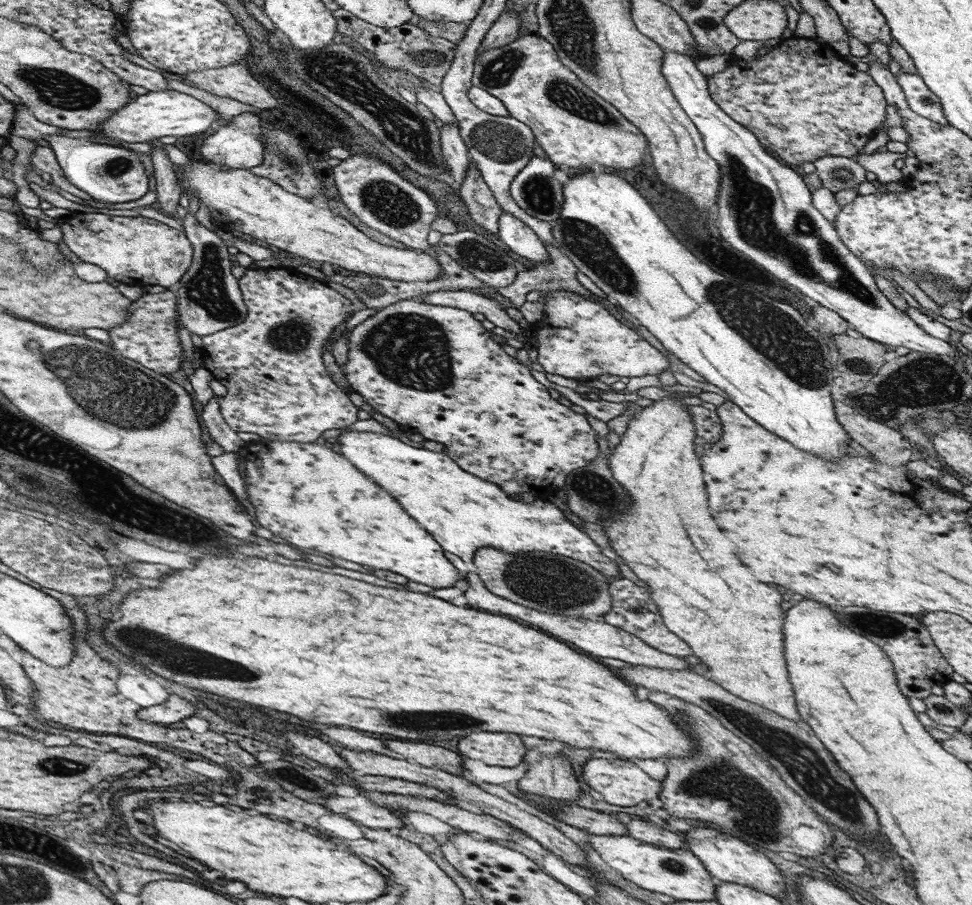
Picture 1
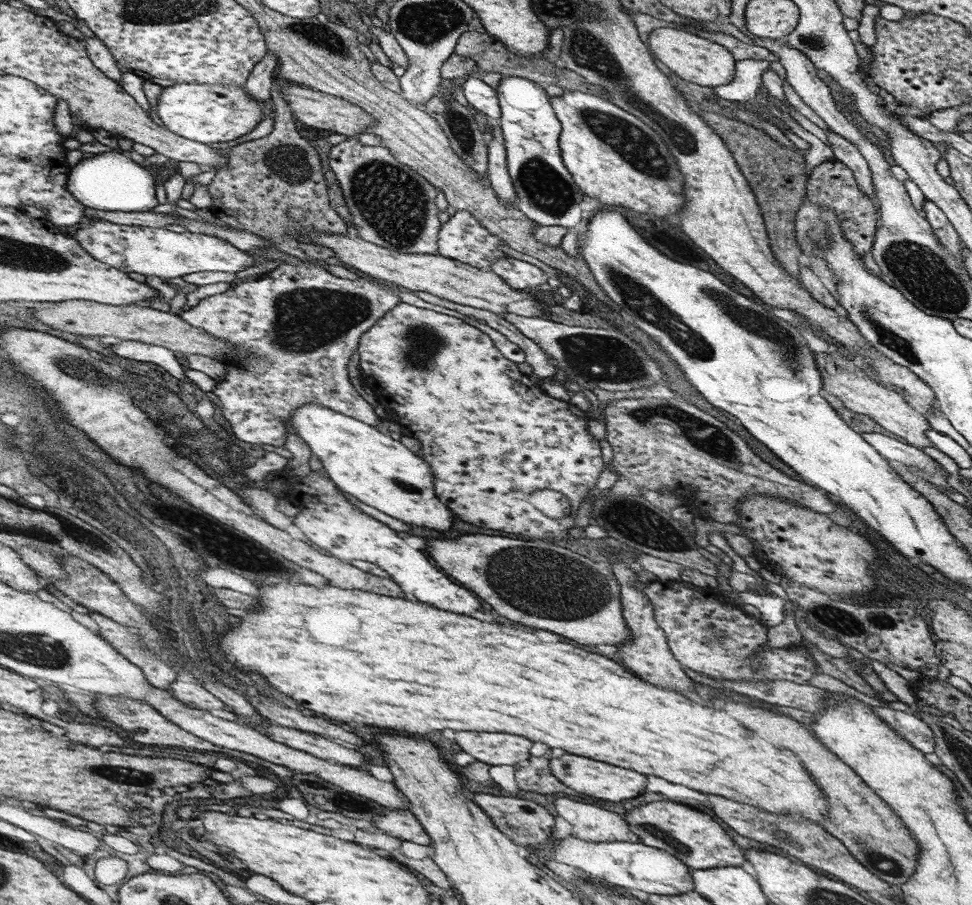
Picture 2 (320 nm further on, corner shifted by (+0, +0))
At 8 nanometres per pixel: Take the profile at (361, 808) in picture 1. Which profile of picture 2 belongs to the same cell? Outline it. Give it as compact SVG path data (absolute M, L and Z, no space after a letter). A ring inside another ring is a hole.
M389 809L376 818L374 824L390 836L428 846L433 844L430 835L418 822L410 809Z

